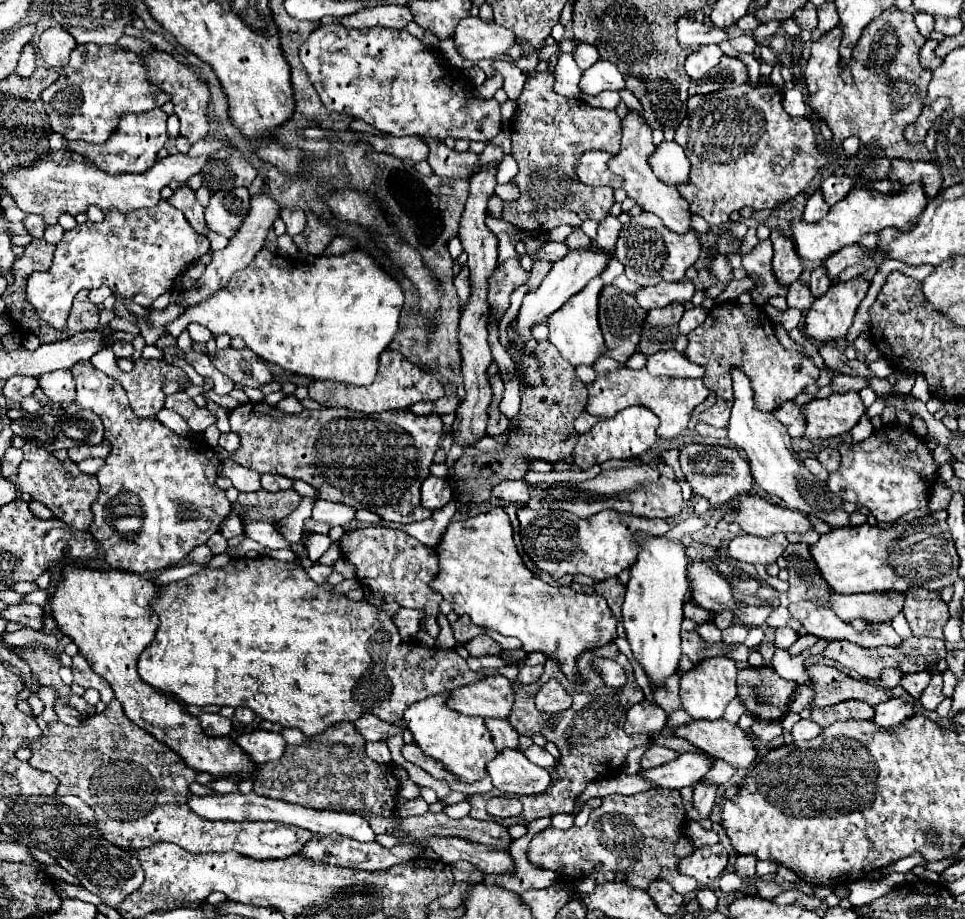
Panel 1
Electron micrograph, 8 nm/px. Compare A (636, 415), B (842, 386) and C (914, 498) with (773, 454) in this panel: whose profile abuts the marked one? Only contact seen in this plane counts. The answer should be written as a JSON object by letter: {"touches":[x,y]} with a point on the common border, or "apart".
{"A":"apart","B":"apart","C":{"touches":[834,492]}}

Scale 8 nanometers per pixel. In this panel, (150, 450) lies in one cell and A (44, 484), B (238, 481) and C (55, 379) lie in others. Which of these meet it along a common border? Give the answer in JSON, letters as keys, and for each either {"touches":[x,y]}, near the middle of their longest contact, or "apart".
{"A":{"touches":[95,501]},"B":{"touches":[217,469]},"C":{"touches":[74,387]}}

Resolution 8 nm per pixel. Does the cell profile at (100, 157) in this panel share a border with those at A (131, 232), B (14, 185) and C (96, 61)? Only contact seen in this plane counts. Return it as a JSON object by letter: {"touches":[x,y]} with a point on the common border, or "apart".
{"A":"apart","B":{"touches":[103,170]},"C":{"touches":[114,130]}}

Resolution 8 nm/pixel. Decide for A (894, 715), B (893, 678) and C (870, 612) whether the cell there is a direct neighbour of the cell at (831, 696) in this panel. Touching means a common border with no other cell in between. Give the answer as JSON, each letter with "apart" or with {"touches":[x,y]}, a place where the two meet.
{"A":{"touches":[882,702]},"B":{"touches":[882,686]},"C":"apart"}

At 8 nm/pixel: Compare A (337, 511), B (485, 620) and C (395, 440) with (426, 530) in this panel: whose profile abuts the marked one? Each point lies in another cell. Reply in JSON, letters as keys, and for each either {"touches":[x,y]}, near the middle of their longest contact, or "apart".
{"A":"apart","B":{"touches":[441,535]},"C":{"touches":[419,520]}}

